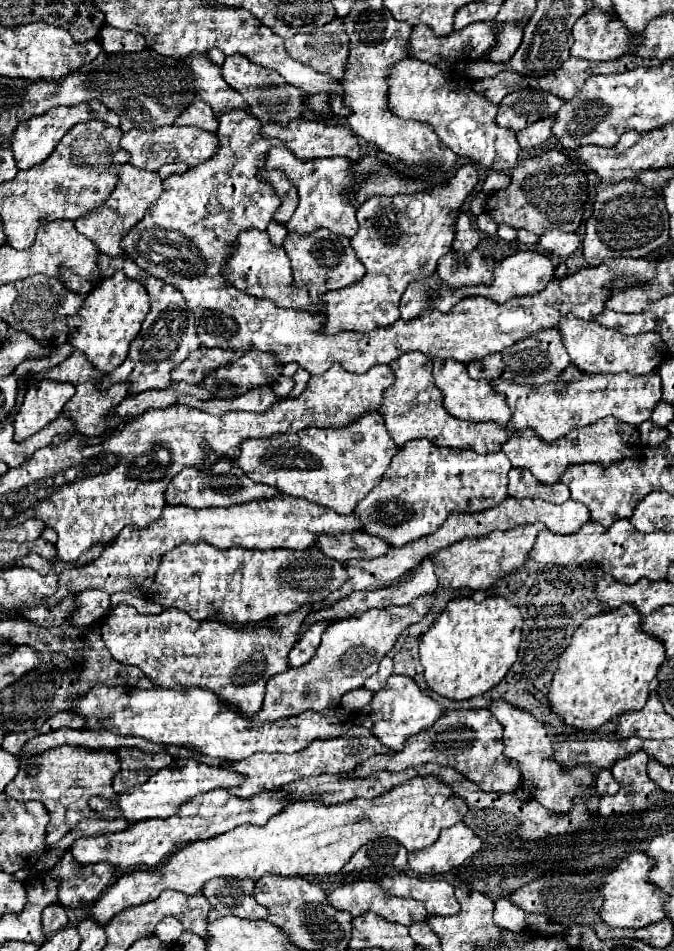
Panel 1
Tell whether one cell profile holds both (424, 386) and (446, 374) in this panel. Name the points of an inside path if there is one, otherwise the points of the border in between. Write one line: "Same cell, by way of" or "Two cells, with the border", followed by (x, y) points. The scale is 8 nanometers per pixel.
Two cells, with the border (433, 360), (432, 374), (435, 380), (435, 387), (438, 387), (442, 393), (442, 404), (445, 406), (445, 409), (453, 417), (474, 422)

